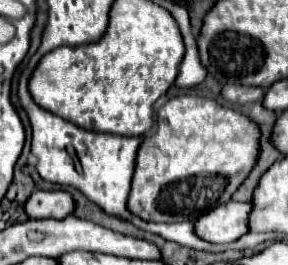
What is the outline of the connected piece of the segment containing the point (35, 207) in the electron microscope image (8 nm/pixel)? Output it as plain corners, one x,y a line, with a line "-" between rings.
36,190
26,202
26,214
30,218
62,220
62,218
74,214
74,210
76,210
76,202
74,202
72,194
68,194
64,190
52,190
52,192

